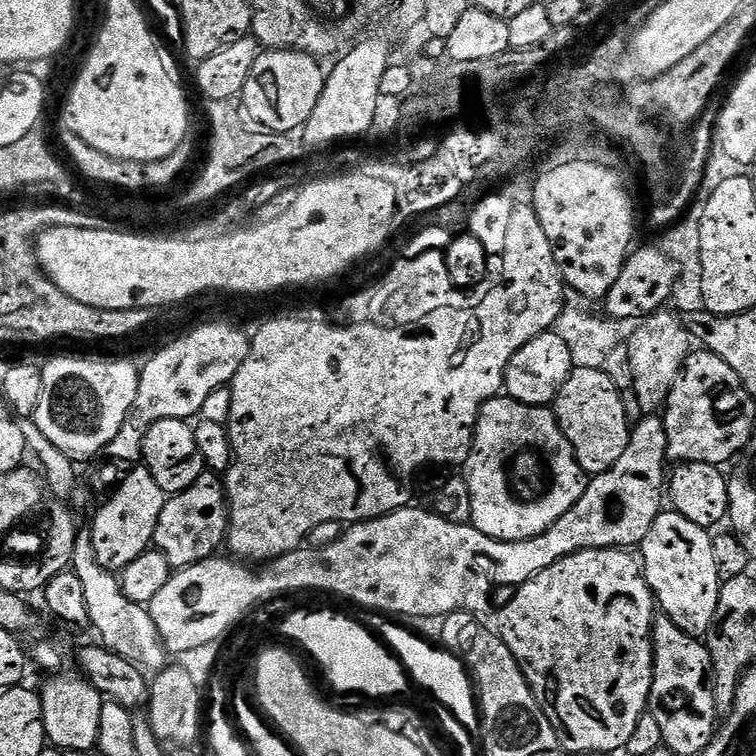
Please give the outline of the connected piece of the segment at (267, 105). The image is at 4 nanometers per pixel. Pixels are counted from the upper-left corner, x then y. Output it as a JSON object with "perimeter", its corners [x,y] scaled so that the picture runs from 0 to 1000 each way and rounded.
{"perimeter":[[[390,66],[345,67],[336,82],[336,93],[331,93],[331,103],[325,103],[321,147],[328,147],[344,163],[340,165],[345,171],[361,177],[401,171],[410,151],[415,151],[415,140],[421,140],[421,130],[429,118],[431,95],[423,91],[423,85],[419,75]]]}

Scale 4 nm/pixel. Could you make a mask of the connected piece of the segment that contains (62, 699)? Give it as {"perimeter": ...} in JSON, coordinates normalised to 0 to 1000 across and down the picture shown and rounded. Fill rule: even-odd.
{"perimeter":[[[74,894],[70,899],[61,901],[58,911],[52,911],[50,915],[62,983],[86,996],[116,995],[128,988],[135,934],[140,929],[139,922],[115,898],[101,894]]]}

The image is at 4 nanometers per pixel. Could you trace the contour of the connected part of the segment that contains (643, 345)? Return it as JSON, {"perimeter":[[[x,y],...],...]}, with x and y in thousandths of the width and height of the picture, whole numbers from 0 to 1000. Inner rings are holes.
{"perimeter":[[[874,410],[864,418],[853,418],[851,430],[840,438],[837,446],[828,450],[833,495],[839,495],[839,521],[844,526],[848,546],[852,548],[868,548],[880,538],[892,503],[918,460],[909,427],[884,411]]]}

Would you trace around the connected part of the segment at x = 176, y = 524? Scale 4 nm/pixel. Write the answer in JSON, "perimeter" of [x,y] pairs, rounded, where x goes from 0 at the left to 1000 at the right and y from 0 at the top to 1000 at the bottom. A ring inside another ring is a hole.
{"perimeter":[[[271,622],[246,648],[224,655],[214,669],[209,696],[201,708],[204,725],[218,734],[229,754],[250,751],[269,741],[279,741],[302,713],[302,647],[284,624]]]}

